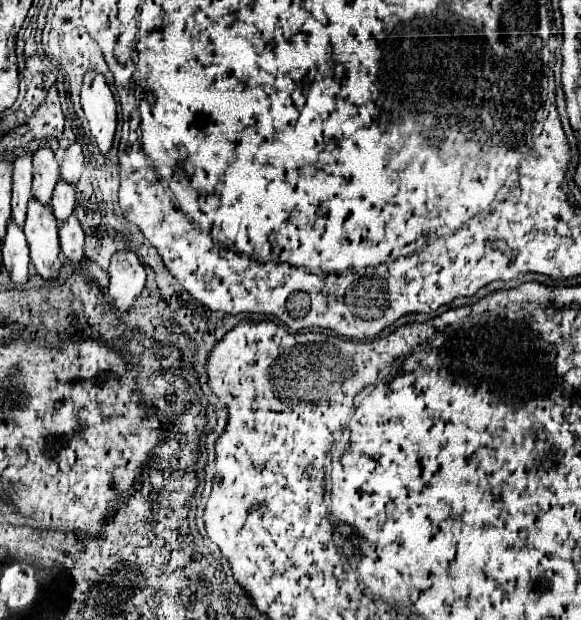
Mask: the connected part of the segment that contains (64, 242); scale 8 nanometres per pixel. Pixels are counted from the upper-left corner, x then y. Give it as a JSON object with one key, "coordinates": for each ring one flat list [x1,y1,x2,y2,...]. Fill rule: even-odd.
{"coordinates":[[69,215,69,219,65,219,65,223,61,223,59,227,59,243,61,243,61,253,73,261,75,265,79,265,81,261,85,261,85,253,83,253,83,239,85,233,79,225,77,215]]}

